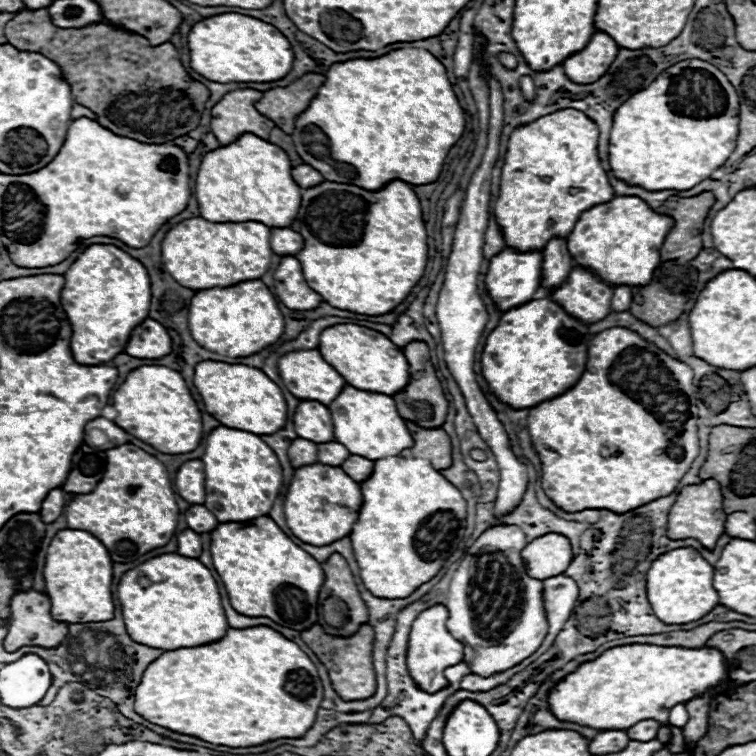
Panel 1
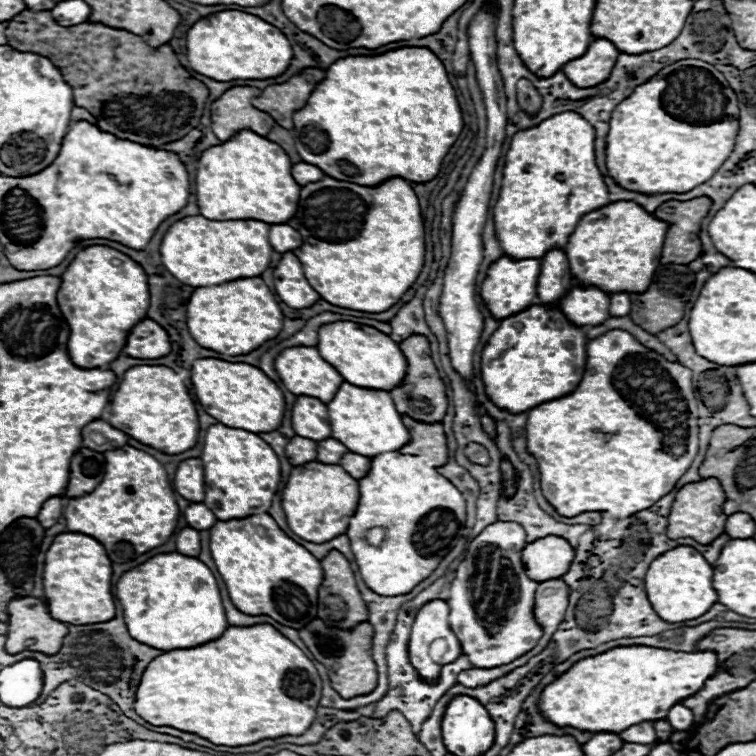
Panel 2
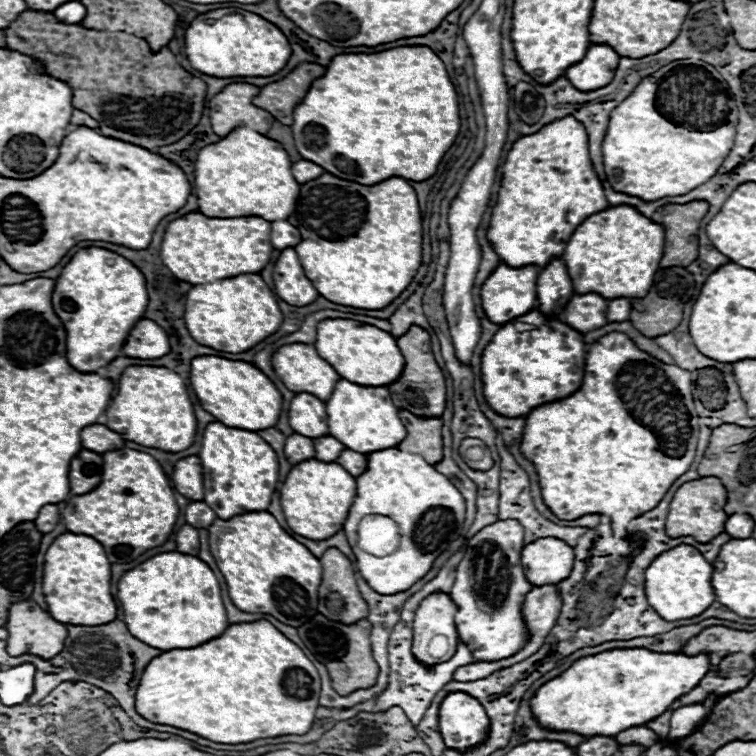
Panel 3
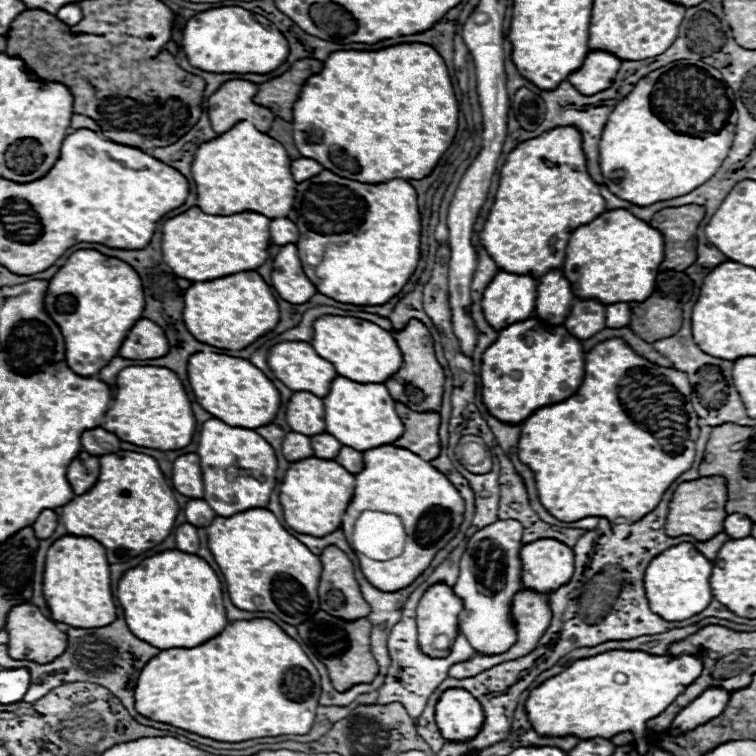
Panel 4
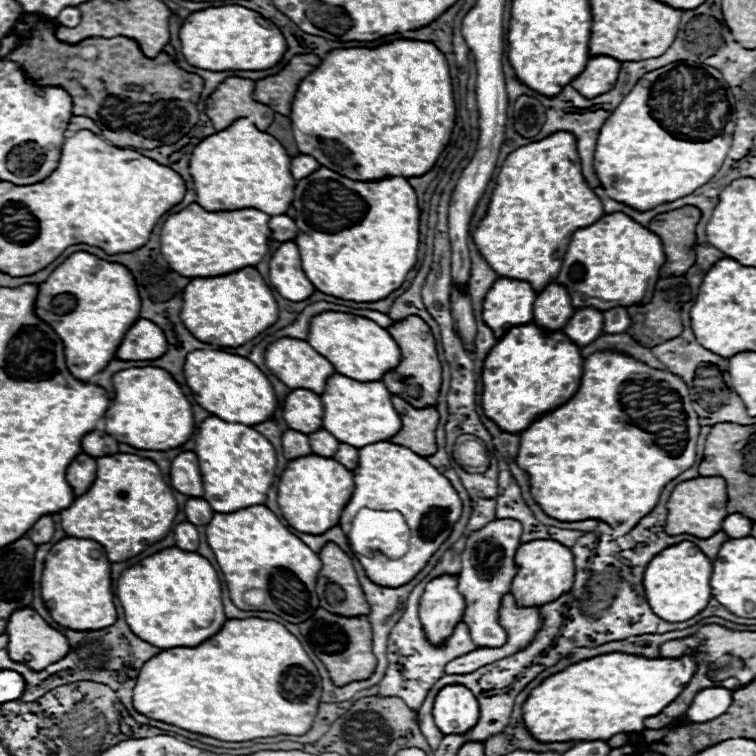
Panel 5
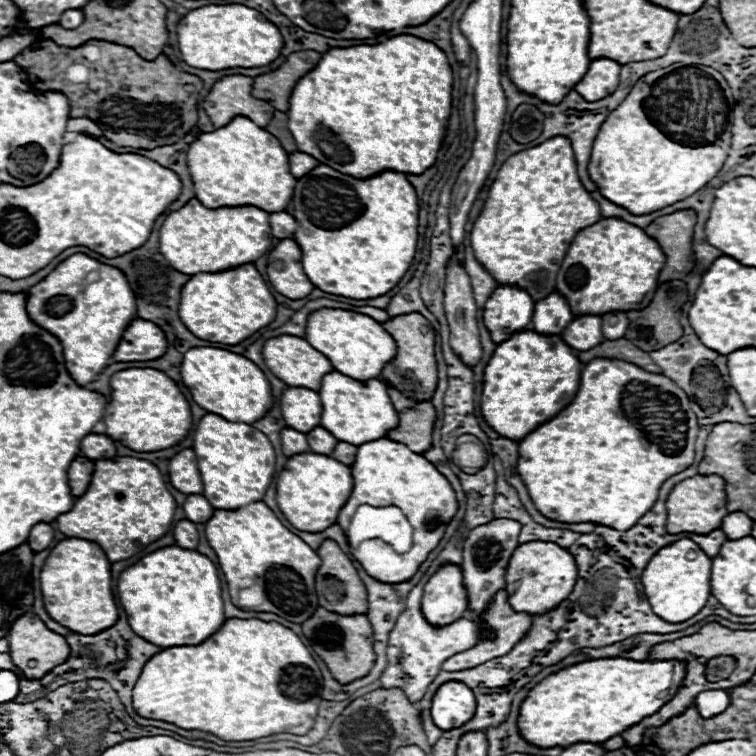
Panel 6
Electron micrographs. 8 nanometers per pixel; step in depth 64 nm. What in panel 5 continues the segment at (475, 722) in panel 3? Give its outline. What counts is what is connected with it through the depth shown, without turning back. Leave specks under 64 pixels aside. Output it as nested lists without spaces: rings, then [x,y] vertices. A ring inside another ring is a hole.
[[[460,684],[444,686],[432,708],[432,716],[442,734],[468,732],[480,718],[480,708],[472,692]]]

